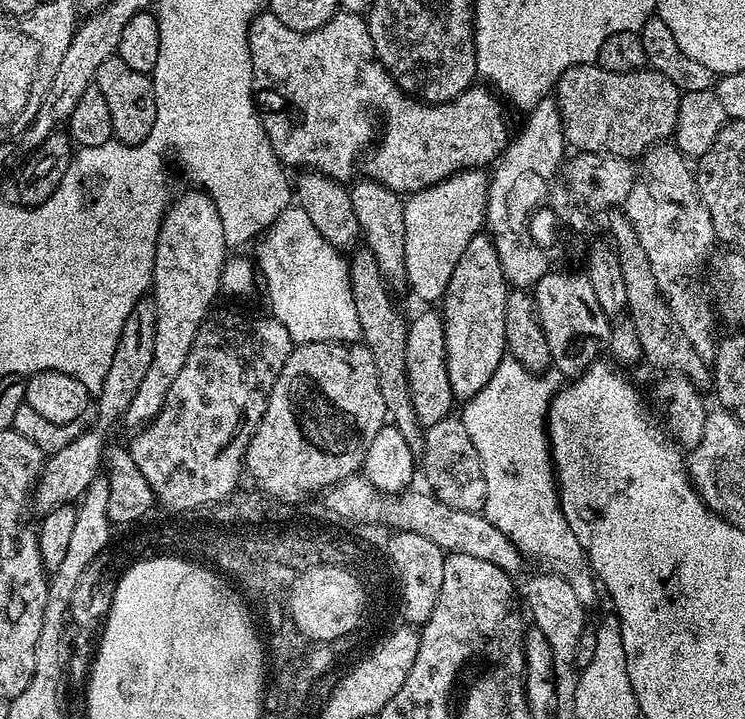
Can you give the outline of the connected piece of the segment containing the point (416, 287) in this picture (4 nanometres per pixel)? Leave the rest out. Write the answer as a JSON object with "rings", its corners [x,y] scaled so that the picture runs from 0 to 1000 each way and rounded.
{"rings":[[[624,236],[611,239],[608,245],[600,245],[593,253],[588,253],[576,261],[568,261],[564,267],[552,268],[542,278],[542,314],[545,317],[545,387],[546,399],[564,417],[570,417],[570,424],[580,426],[584,420],[595,419],[596,405],[604,392],[604,381],[609,381],[609,370],[615,370],[615,359],[626,349],[631,331],[646,327],[651,316],[650,299],[652,298],[652,281],[655,280],[655,253],[658,245],[650,236]]]}

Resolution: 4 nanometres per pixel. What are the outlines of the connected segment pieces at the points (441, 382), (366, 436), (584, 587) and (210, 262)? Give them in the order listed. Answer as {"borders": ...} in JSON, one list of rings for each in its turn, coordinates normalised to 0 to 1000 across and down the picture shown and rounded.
{"borders":[[[[569,431],[558,441],[548,445],[548,463],[545,465],[545,520],[550,559],[554,561],[556,576],[560,577],[565,595],[583,592],[583,587],[593,587],[608,572],[609,552],[604,542],[604,529],[599,520],[599,467],[596,465],[596,441],[589,433]]],[[[487,477],[399,478],[384,498],[384,509],[379,509],[362,542],[357,570],[330,620],[326,655],[342,677],[364,682],[372,690],[447,679],[487,652],[491,626],[497,626],[497,615],[502,615],[519,584],[518,559],[513,559],[513,542],[507,537],[507,515],[502,515],[502,498],[497,498],[497,487]]],[[[678,492],[674,503],[668,503],[668,515],[663,515],[658,531],[652,531],[652,537],[647,537],[647,542],[642,542],[642,548],[636,548],[636,554],[621,563],[620,583],[626,604],[631,604],[631,615],[636,615],[636,626],[642,626],[647,659],[652,665],[652,698],[647,715],[668,737],[674,737],[674,743],[679,743],[679,748],[685,748],[705,775],[715,773],[733,783],[730,786],[744,789],[748,797],[761,798],[765,815],[770,815],[770,826],[776,826],[776,837],[781,837],[785,847],[795,848],[800,840],[803,812],[791,794],[768,796],[781,784],[781,769],[779,757],[769,748],[757,713],[752,709],[736,609],[736,569],[749,534],[730,526],[701,509],[701,503],[689,495]]],[[[272,264],[247,267],[232,277],[220,292],[215,310],[215,324],[207,353],[207,376],[204,377],[204,398],[201,414],[209,421],[209,452],[207,453],[207,498],[201,503],[201,515],[196,515],[185,542],[180,548],[180,559],[166,572],[164,590],[176,598],[187,598],[200,590],[223,559],[223,548],[228,548],[228,537],[234,537],[234,526],[239,526],[244,509],[250,509],[250,498],[255,492],[255,481],[260,481],[260,470],[266,465],[268,451],[286,433],[290,412],[297,410],[295,382],[301,364],[309,355],[306,338],[301,334],[298,303],[290,291],[290,282]]]]}

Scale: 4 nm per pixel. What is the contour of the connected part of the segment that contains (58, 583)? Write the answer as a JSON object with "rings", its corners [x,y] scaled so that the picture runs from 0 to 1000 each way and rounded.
{"rings":[[[130,665],[130,668],[114,682],[113,688],[107,691],[105,700],[101,702],[102,719],[99,720],[99,739],[97,739],[94,755],[89,764],[89,772],[82,784],[78,786],[78,793],[68,796],[64,809],[64,830],[62,832],[64,857],[81,857],[81,851],[86,851],[86,840],[94,840],[94,834],[101,830],[105,809],[121,796],[121,787],[118,787],[118,784],[128,782],[129,772],[132,772],[144,757],[146,761],[146,693],[148,676],[145,675],[144,666]]]}

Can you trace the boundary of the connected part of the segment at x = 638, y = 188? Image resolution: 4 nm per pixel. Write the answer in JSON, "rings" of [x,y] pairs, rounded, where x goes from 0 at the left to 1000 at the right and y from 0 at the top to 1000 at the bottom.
{"rings":[[[906,199],[877,200],[858,218],[854,257],[846,264],[835,292],[846,314],[851,314],[851,325],[856,325],[862,348],[867,348],[878,392],[883,392],[883,403],[899,426],[905,448],[910,448],[915,465],[926,470],[926,481],[932,481],[934,491],[945,501],[954,502],[964,477],[961,469],[957,471],[961,465],[958,428],[952,421],[952,413],[949,417],[937,406],[923,405],[934,382],[944,376],[956,350],[956,339],[960,341],[962,332],[958,309],[953,309],[953,292],[948,292],[948,281],[942,281],[940,274],[925,218]]]}

